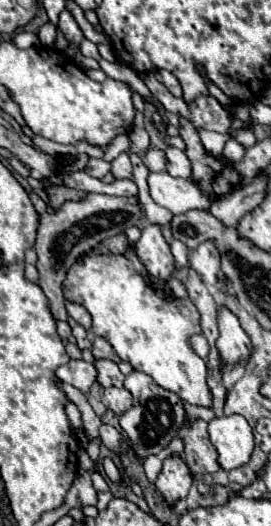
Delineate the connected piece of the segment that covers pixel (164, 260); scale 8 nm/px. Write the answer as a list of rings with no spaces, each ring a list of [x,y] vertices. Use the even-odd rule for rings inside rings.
[[[147,224],[141,232],[141,238],[135,244],[135,254],[149,272],[149,276],[167,282],[173,276],[173,256],[169,246],[163,240],[163,234],[157,226]]]

